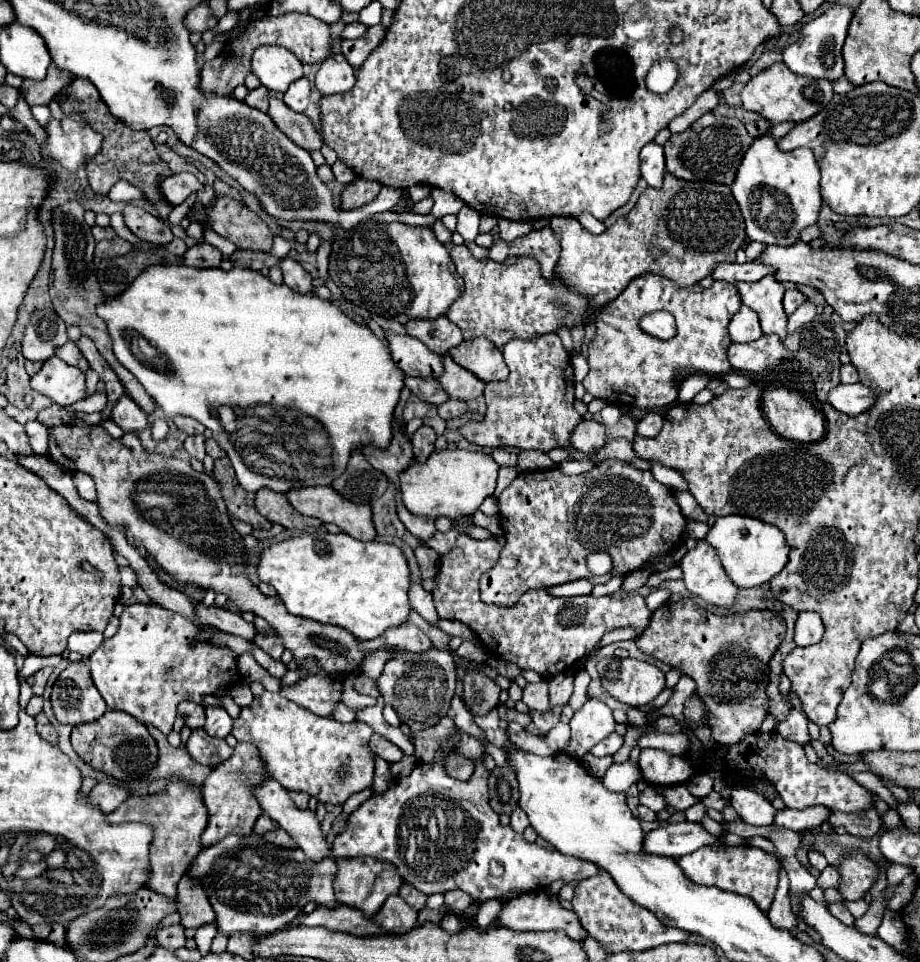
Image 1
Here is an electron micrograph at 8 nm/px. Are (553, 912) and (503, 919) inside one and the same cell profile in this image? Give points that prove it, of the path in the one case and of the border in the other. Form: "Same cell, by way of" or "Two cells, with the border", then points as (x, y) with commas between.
Same cell, by way of (542, 921)

